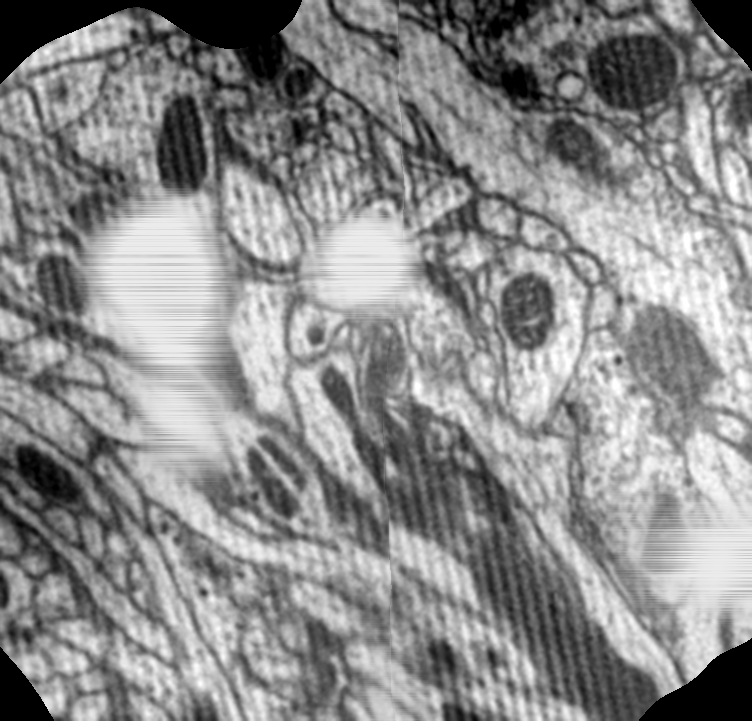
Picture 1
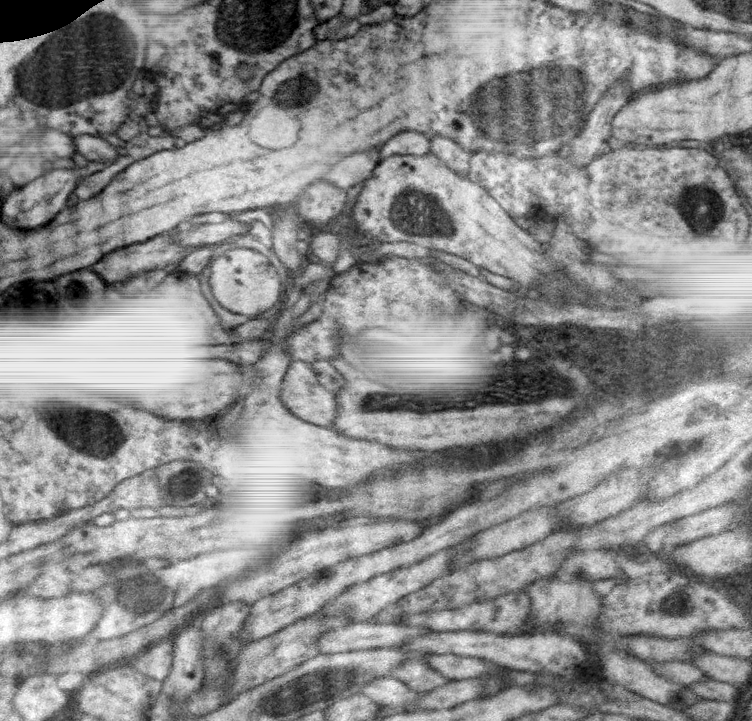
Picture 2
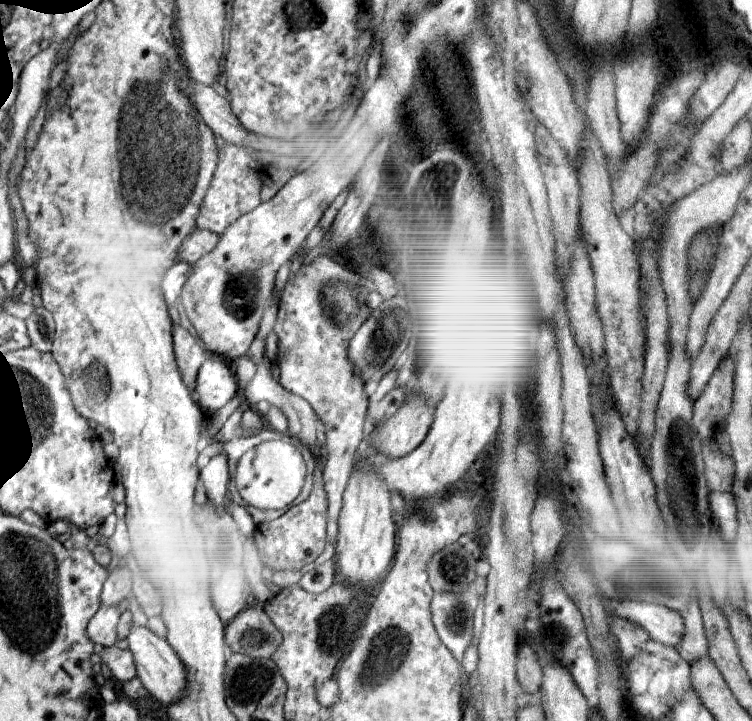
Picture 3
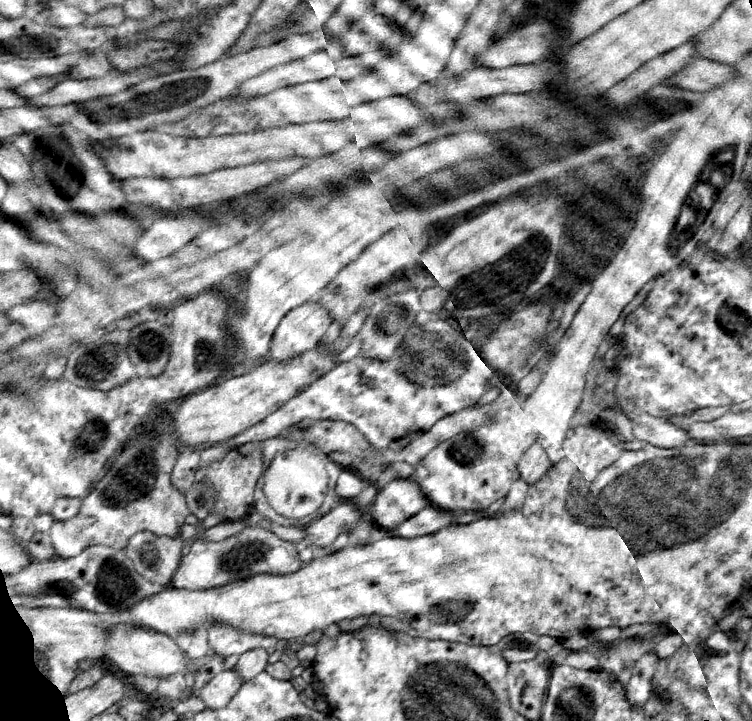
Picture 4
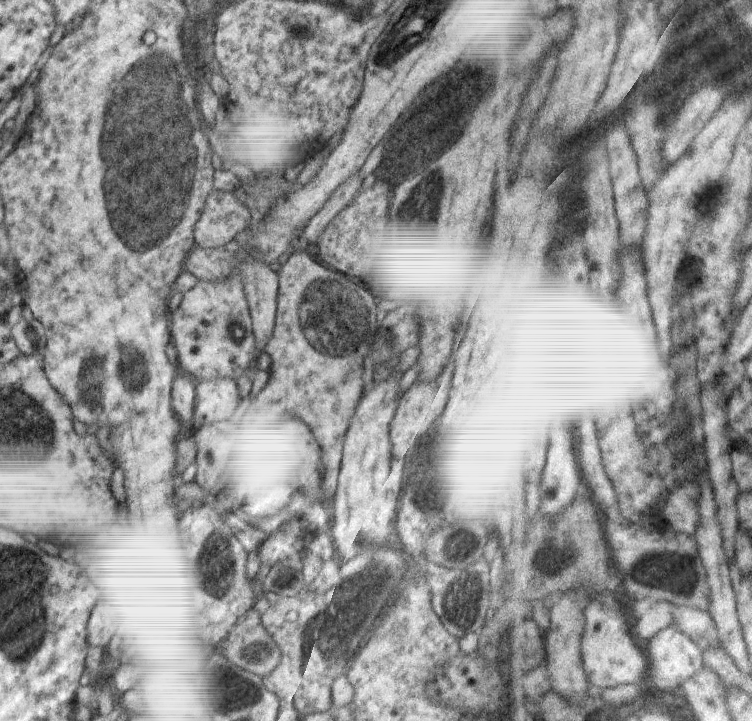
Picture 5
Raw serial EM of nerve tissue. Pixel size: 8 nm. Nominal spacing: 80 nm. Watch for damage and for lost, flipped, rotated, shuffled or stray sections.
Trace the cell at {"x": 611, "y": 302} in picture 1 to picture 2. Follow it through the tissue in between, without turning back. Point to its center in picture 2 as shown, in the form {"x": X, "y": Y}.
{"x": 454, "y": 157}

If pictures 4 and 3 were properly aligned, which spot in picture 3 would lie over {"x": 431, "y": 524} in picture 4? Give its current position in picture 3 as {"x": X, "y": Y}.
{"x": 186, "y": 364}

